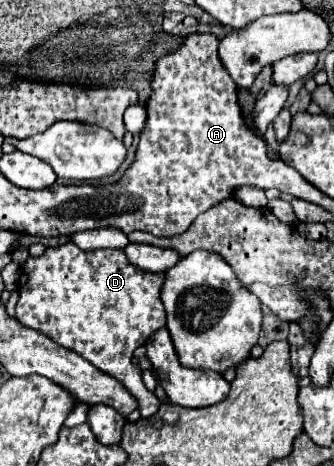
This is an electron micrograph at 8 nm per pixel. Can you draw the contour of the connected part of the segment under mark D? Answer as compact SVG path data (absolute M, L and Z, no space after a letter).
M72 242L46 248L42 256L28 256L20 270L18 280L18 304L16 304L16 318L44 336L52 338L56 344L66 346L68 350L80 354L98 370L114 376L120 380L136 398L140 398L140 414L142 418L150 418L158 412L160 400L154 392L148 392L138 366L132 364L132 354L138 346L142 346L156 330L166 326L166 312L160 300L160 290L164 286L162 272L144 272L132 262L128 262L124 250L90 250L84 252L76 248Z

